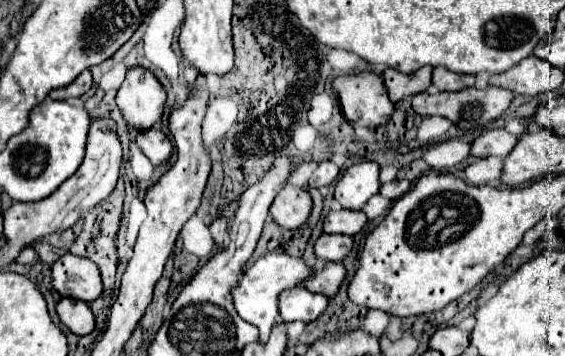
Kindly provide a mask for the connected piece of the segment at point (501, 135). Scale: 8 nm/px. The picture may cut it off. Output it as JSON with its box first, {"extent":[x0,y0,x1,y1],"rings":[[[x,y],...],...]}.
{"extent":[471,129,517,157],"rings":[[[503,129],[485,131],[471,143],[471,155],[473,157],[491,157],[491,155],[505,157],[511,153],[515,143],[517,143],[517,137]]]}

